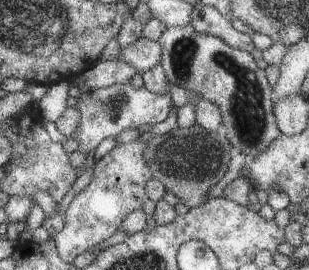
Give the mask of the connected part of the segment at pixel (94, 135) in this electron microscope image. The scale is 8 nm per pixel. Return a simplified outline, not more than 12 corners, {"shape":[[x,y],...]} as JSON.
{"shape":[[113,84],[76,92],[78,151],[126,128],[155,125],[168,93]]}

